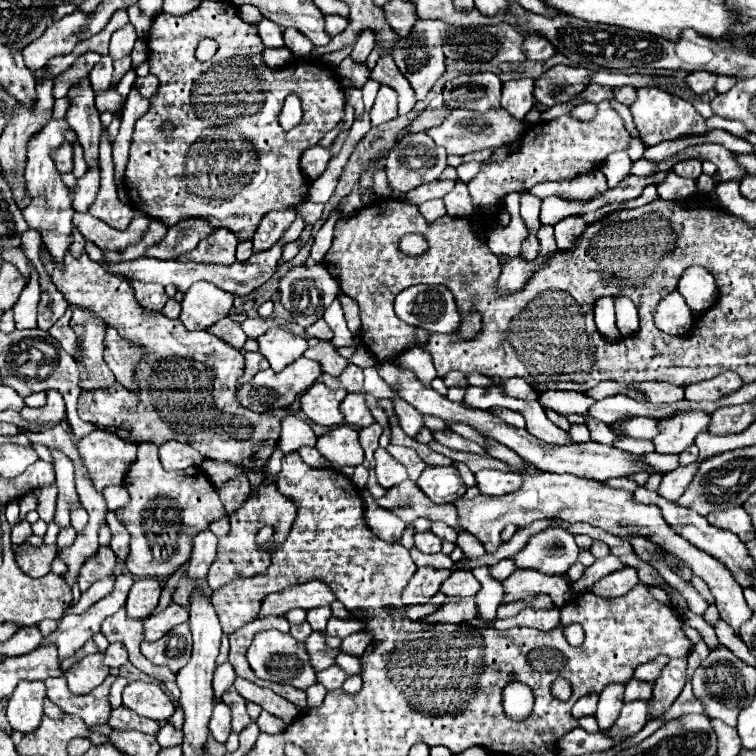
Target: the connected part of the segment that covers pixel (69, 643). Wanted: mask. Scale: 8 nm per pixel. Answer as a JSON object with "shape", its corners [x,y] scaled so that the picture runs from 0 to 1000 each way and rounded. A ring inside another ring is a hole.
{"shape":[[[172,759],[153,762],[151,780],[143,788],[130,794],[124,802],[119,802],[116,810],[111,810],[106,815],[101,815],[101,812],[82,815],[77,823],[77,831],[56,847],[56,854],[74,852],[79,873],[95,868],[103,857],[111,854],[111,849],[122,847],[122,841],[132,836],[132,825],[138,823],[138,817],[148,815],[153,807],[159,807],[164,802],[175,772],[177,772],[177,767]]]}

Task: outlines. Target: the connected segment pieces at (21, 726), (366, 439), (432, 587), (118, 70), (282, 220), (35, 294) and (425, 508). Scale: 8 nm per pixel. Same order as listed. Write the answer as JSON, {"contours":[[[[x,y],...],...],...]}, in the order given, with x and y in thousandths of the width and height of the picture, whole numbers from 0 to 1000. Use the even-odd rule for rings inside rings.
{"contours":[[[[26,902],[11,929],[11,955],[19,966],[37,971],[53,960],[61,921],[58,902]]],[[[495,558],[492,563],[487,563],[487,566],[479,566],[476,569],[476,587],[479,587],[479,593],[481,593],[481,616],[487,619],[487,622],[492,622],[495,619],[495,598],[497,598],[497,593],[500,593],[500,579],[503,579],[503,574],[505,574],[505,566]]],[[[553,751],[532,783],[532,799],[566,799],[569,791],[582,780],[585,770],[595,762],[595,754],[571,754],[571,751]]],[[[172,74],[159,77],[159,79],[151,79],[151,98],[148,98],[148,111],[146,111],[146,116],[153,116],[153,114],[156,114],[156,108],[159,108],[161,101],[172,93],[172,87],[175,87]]],[[[376,278],[376,280],[357,280],[349,286],[349,291],[344,294],[333,323],[336,323],[336,333],[347,333],[354,331],[360,323],[368,320],[368,315],[378,307],[378,302],[389,294],[392,280],[389,278]]],[[[40,349],[42,370],[26,389],[26,397],[19,405],[21,435],[42,435],[49,433],[50,397],[53,397],[53,376],[48,354]]],[[[534,635],[526,643],[516,646],[497,664],[508,675],[516,675],[526,685],[532,685],[537,693],[545,693],[550,685],[566,685],[590,690],[593,696],[606,701],[606,680],[601,667],[574,667],[545,635]]]]}

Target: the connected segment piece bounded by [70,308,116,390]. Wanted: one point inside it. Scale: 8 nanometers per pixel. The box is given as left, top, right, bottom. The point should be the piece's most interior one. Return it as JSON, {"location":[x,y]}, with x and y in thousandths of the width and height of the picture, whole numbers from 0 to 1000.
{"location":[126,495]}

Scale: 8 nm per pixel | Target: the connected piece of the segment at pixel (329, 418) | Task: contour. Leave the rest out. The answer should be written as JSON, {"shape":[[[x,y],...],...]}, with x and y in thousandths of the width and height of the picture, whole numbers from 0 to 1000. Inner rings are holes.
{"shape":[[[418,505],[397,524],[397,542],[423,563],[450,563],[455,561],[455,550],[450,548],[455,524],[455,516],[439,516],[426,505]]]}

